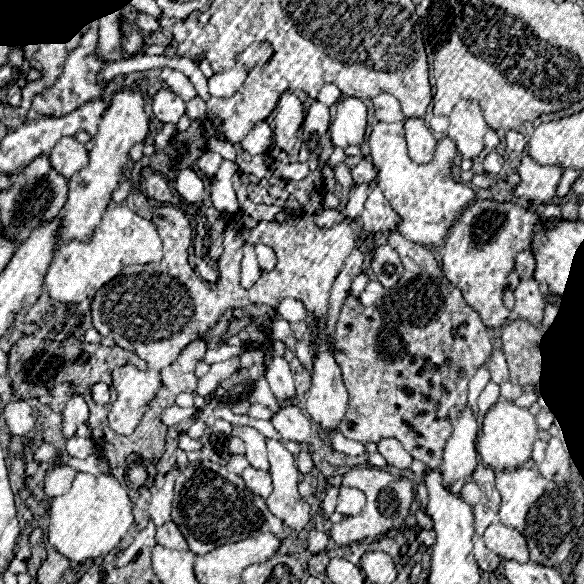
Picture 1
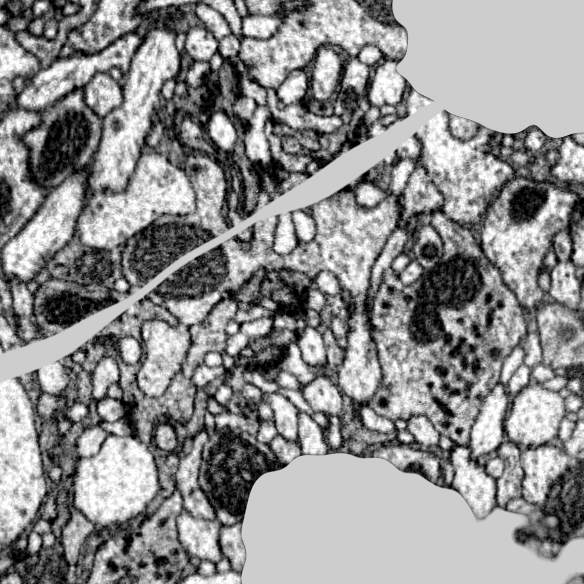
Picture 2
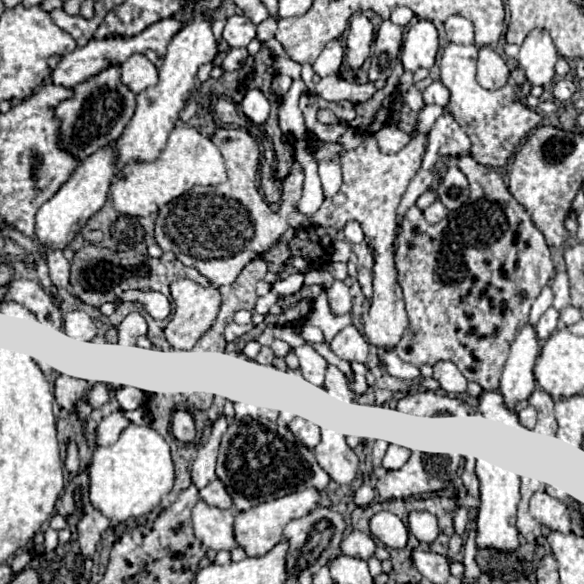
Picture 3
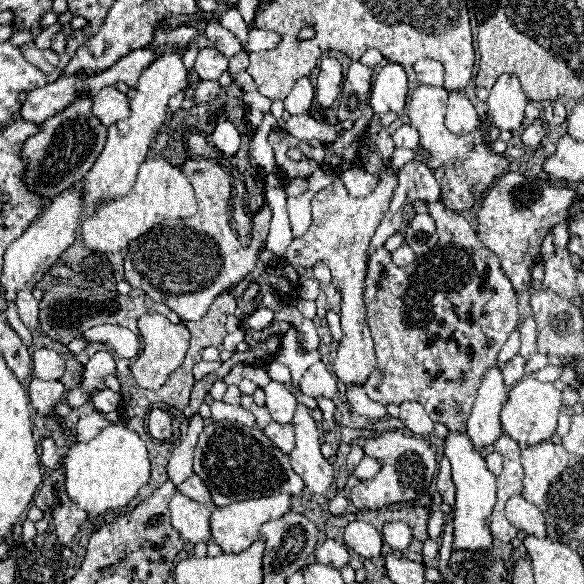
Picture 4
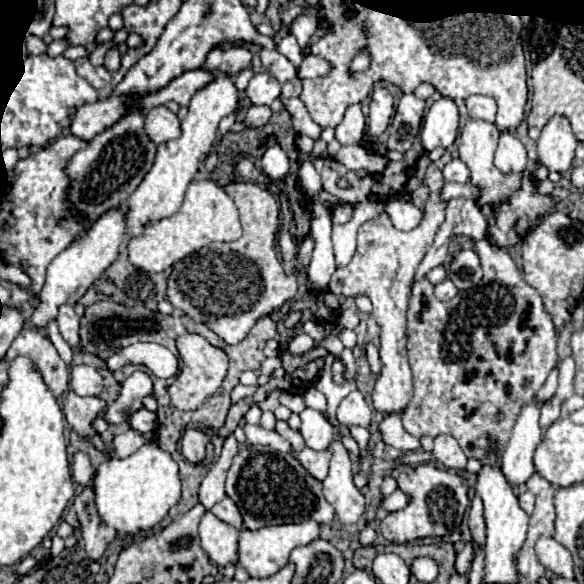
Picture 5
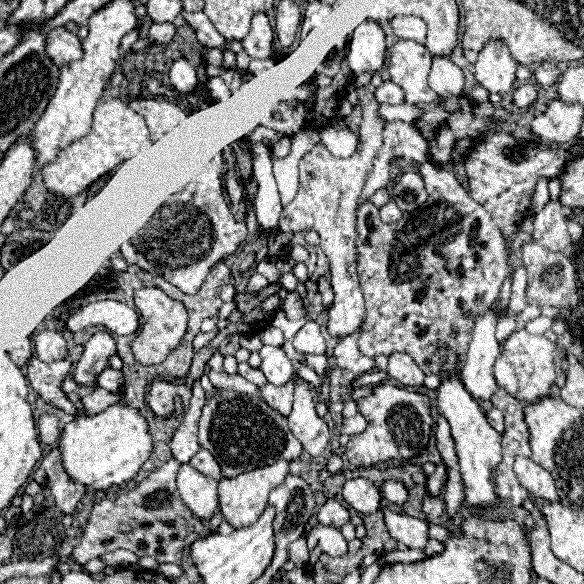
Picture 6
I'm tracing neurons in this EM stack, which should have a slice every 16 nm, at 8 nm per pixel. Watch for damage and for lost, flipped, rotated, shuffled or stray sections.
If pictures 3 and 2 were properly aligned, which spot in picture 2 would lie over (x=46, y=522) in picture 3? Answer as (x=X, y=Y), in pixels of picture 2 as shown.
(x=30, y=526)

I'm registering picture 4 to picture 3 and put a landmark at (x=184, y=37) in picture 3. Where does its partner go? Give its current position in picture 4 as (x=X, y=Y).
(x=156, y=68)

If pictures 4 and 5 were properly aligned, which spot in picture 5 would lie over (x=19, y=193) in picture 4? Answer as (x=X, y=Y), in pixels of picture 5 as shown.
(x=65, y=208)

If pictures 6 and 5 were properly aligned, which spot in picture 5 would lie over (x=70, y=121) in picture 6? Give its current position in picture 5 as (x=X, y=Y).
(x=162, y=199)

